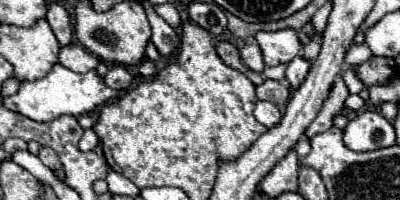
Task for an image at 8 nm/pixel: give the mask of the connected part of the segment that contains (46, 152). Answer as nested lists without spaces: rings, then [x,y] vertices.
[[[41,147],[41,149],[39,149],[39,159],[41,159],[49,169],[53,169],[53,171],[59,171],[59,169],[61,169],[61,161],[59,161],[59,157],[55,155],[55,151],[53,151],[51,147]]]

